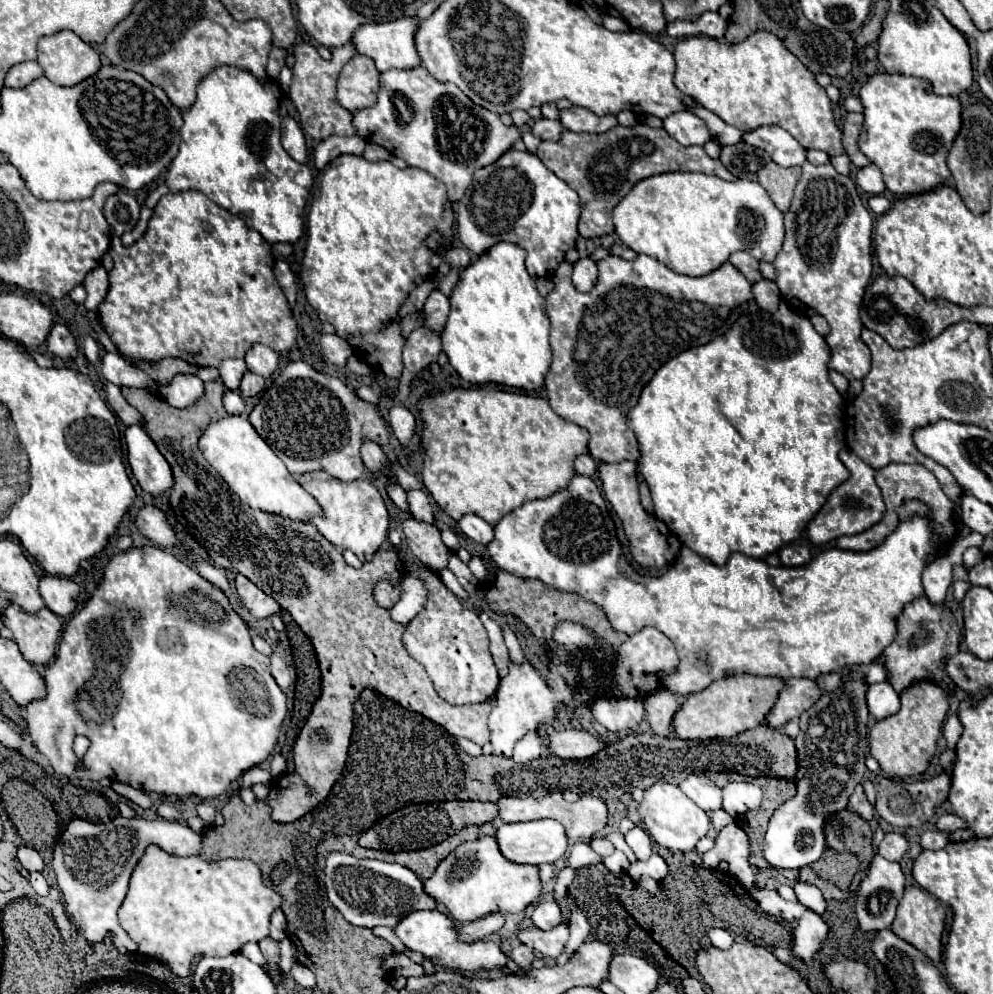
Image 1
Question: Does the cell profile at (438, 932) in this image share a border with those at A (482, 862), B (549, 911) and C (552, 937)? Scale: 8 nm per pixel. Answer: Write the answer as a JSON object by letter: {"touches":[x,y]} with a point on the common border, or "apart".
{"A":{"touches":[448,915]},"B":"apart","C":{"touches":[529,947]}}

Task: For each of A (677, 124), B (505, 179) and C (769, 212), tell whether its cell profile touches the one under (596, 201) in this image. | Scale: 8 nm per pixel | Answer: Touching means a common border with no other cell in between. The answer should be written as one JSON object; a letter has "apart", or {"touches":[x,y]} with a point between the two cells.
{"A":{"touches":[678,141]},"B":{"touches":[566,185]},"C":{"touches":[663,173]}}

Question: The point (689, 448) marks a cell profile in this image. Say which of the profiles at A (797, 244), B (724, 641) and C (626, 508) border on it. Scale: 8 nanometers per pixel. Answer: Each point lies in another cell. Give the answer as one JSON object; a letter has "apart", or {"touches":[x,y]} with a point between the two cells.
{"A":{"touches":[829,351]},"B":{"touches":[726,560]},"C":{"touches":[661,522]}}

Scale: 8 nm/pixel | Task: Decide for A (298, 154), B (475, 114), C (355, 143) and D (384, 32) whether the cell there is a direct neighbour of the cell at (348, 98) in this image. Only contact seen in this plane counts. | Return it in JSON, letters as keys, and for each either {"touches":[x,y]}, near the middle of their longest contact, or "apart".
{"A":"apart","B":{"touches":[376,96]},"C":"apart","D":{"touches":[372,60]}}

